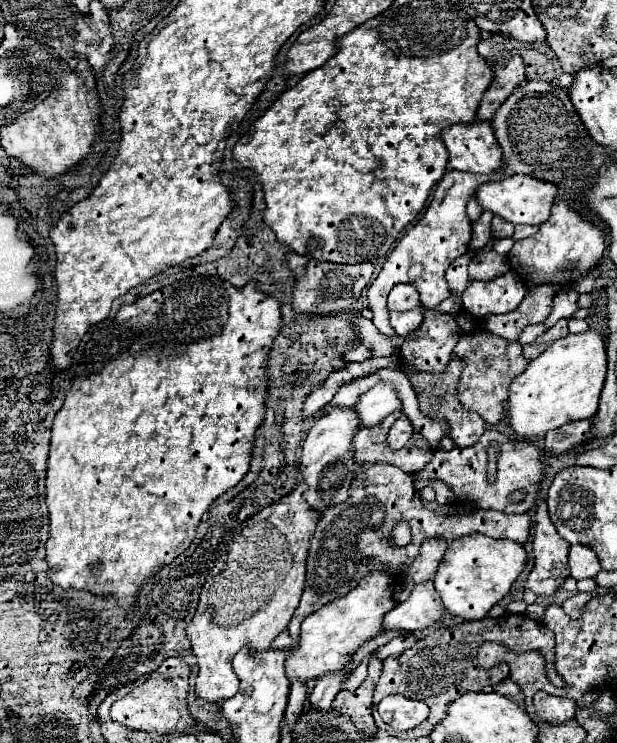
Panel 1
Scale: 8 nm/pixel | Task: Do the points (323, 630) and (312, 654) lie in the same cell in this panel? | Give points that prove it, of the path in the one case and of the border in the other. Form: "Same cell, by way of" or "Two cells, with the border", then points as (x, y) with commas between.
Same cell, by way of (321, 642)

